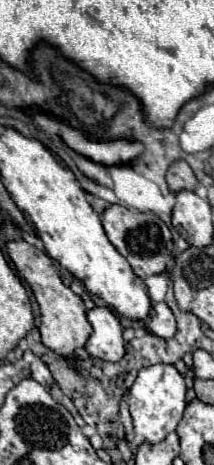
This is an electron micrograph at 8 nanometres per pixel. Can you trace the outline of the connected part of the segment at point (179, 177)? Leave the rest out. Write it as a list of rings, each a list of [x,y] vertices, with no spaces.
[[[177,160],[167,170],[167,184],[169,184],[169,190],[173,194],[177,190],[195,190],[197,178],[185,160]]]

